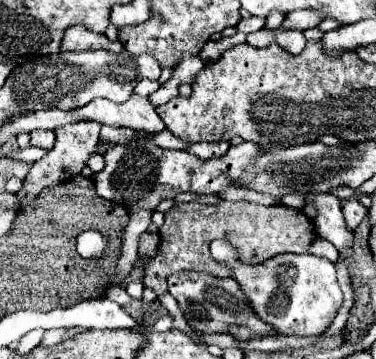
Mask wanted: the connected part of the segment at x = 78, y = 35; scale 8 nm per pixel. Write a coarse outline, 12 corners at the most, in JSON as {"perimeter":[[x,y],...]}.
{"perimeter":[[67,30],[61,50],[109,50],[119,54],[123,44],[109,40],[105,34],[83,30]]}

